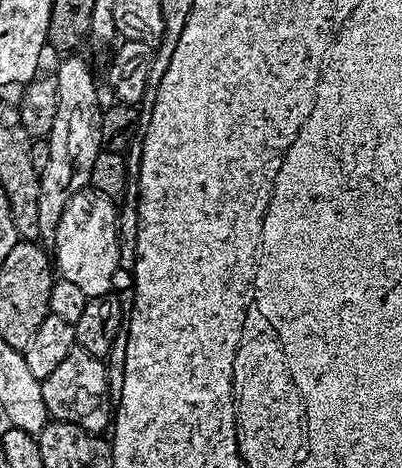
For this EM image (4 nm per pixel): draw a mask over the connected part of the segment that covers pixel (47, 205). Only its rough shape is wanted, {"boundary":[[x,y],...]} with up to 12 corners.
{"boundary":[[58,65],[56,123],[40,169],[41,240],[103,152],[94,73]]}

